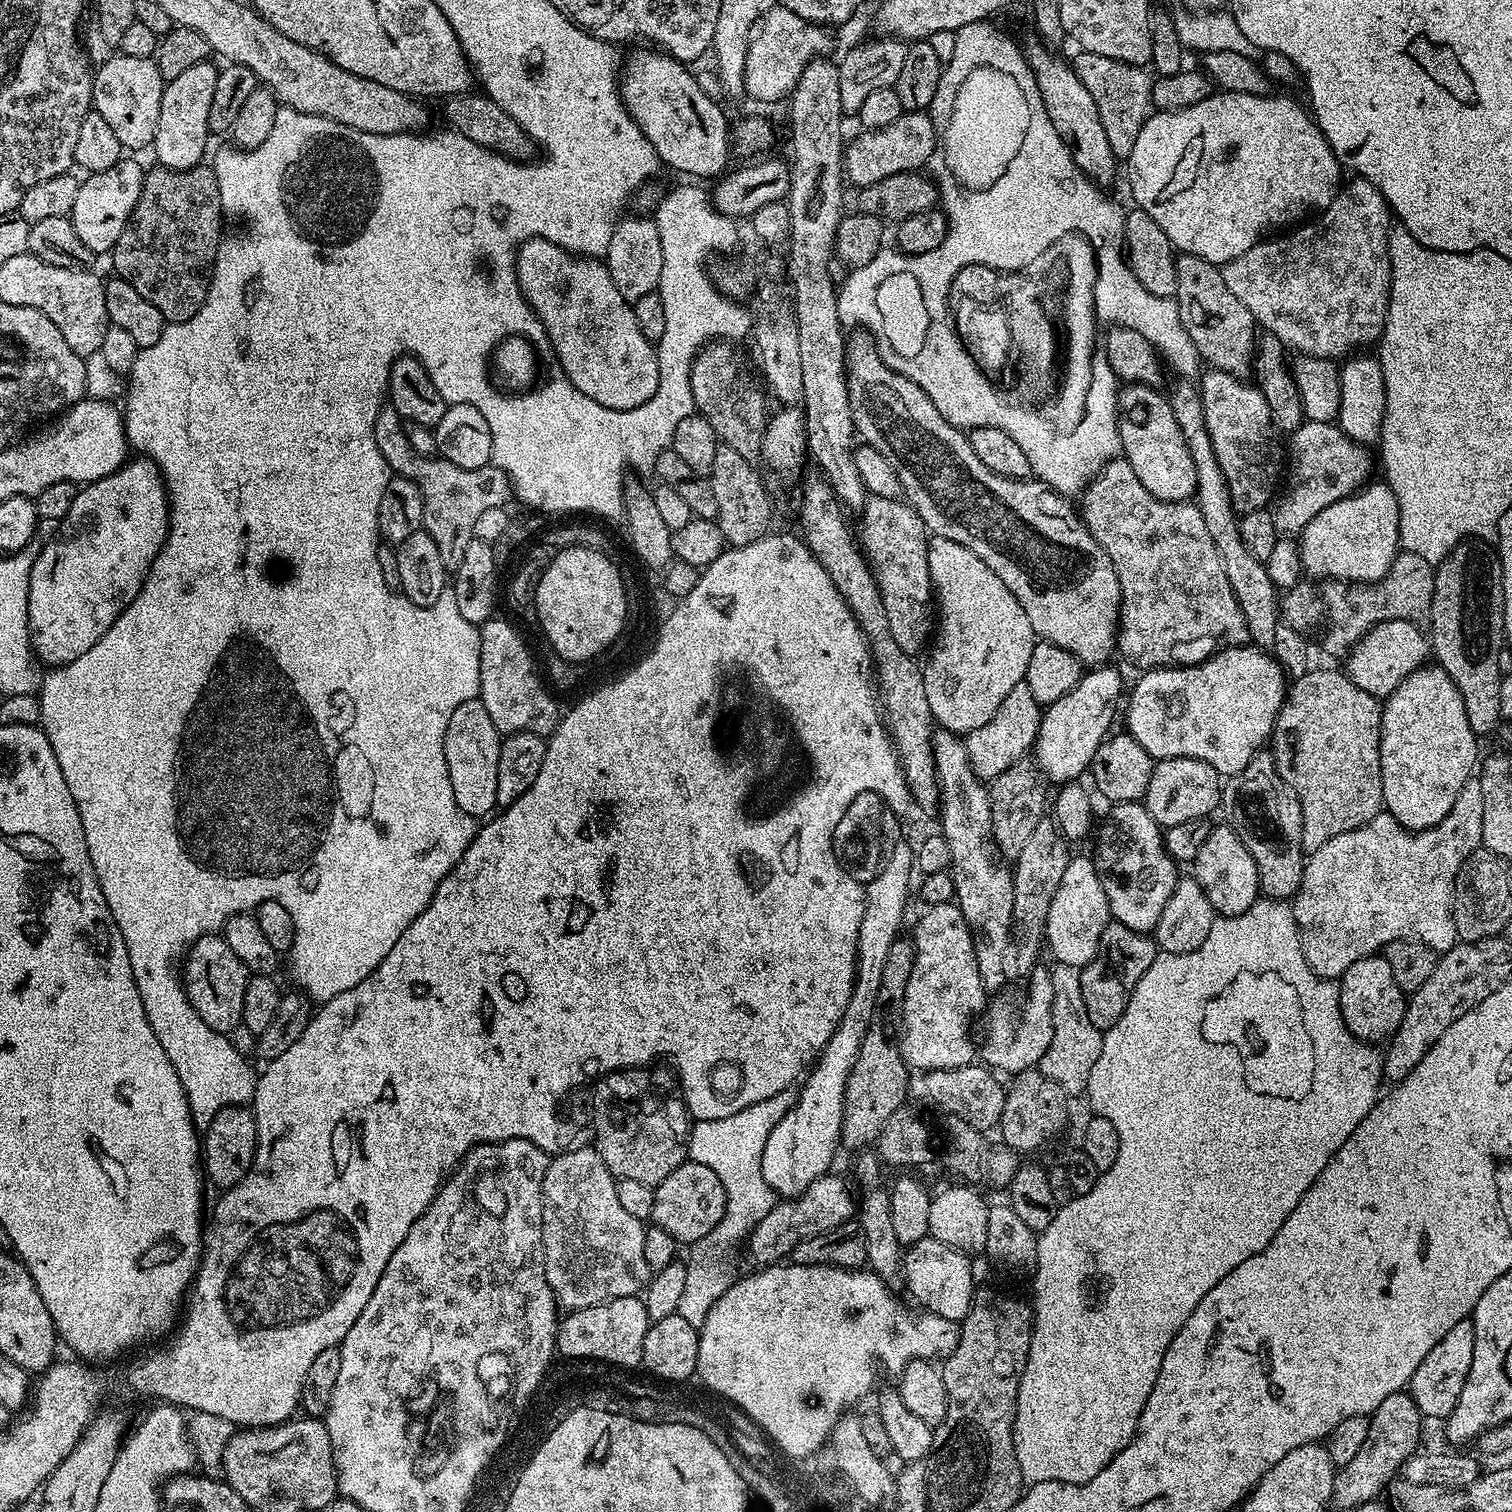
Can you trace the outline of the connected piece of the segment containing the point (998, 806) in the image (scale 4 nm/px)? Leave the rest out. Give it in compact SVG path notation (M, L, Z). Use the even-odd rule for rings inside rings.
M1028 758L1010 766L1010 770L1002 770L1002 774L998 774L996 779L991 781L988 797L992 815L992 834L999 855L1005 861L1016 861L1018 854L1022 854L1022 849L1026 847L1030 834L1034 834L1038 822L1045 819L1043 783L1045 784L1045 781L1040 769Z

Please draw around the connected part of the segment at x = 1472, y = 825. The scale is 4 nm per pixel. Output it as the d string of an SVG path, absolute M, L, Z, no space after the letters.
M1470 778L1456 796L1456 801L1450 810L1450 814L1446 814L1446 818L1442 818L1442 822L1438 822L1433 828L1427 828L1421 832L1411 832L1408 828L1401 826L1387 810L1381 810L1377 816L1370 818L1370 822L1366 822L1354 830L1346 830L1346 834L1338 834L1338 838L1330 838L1330 842L1318 846L1318 850L1311 852L1304 862L1304 873L1302 874L1300 888L1296 891L1296 895L1291 901L1292 913L1296 919L1298 934L1300 935L1302 954L1306 958L1310 970L1314 970L1314 974L1323 976L1326 980L1335 981L1347 968L1354 966L1354 962L1358 962L1367 956L1377 955L1387 944L1395 940L1413 940L1419 944L1426 945L1428 948L1433 948L1437 954L1449 952L1458 943L1454 918L1452 917L1454 882L1458 878L1458 870L1462 866L1462 862L1466 862L1468 855L1481 847L1483 805L1480 781L1476 778Z

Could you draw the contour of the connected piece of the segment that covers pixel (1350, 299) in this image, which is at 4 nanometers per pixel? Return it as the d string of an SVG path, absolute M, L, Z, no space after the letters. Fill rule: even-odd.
M1352 178L1347 184L1348 181L1337 191L1330 206L1315 219L1292 230L1297 232L1277 240L1261 239L1259 244L1250 246L1246 254L1238 254L1238 258L1222 268L1227 288L1250 310L1257 325L1264 332L1274 334L1285 349L1292 351L1293 348L1293 353L1302 356L1317 356L1323 360L1344 358L1353 350L1363 349L1360 348L1363 344L1375 345L1384 332L1392 281L1388 230L1394 213L1369 180Z

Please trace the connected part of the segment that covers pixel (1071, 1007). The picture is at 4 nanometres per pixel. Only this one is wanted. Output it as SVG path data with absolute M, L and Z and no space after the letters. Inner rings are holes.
M1053 963L1050 968L1054 982L1054 1038L1050 1042L1050 1050L1042 1054L1038 1071L1050 1078L1050 1082L1058 1082L1062 1090L1070 1098L1087 1093L1090 1082L1090 1070L1094 1070L1094 1062L1098 1062L1098 1054L1102 1054L1104 1032L1090 1022L1090 1014L1086 1014L1086 1002L1082 1002L1082 982L1080 969L1065 964Z

